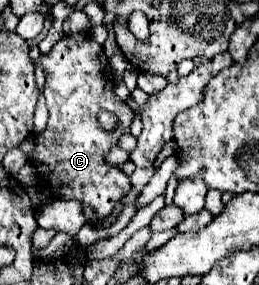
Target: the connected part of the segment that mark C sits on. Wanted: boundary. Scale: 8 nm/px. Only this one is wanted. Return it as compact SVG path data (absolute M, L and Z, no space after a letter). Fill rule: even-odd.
M77 32L75 36L61 38L51 48L51 52L41 54L35 60L35 66L43 68L47 74L43 96L47 98L49 122L45 130L35 136L33 154L29 160L29 164L37 172L37 184L27 186L25 190L31 200L43 204L39 196L39 184L45 184L51 192L49 198L75 198L91 206L95 218L101 220L111 214L115 202L127 196L131 188L129 176L125 176L121 168L113 170L105 166L105 154L111 146L117 144L121 134L129 132L133 114L129 106L115 96L115 82L109 58L105 56L103 46L93 40L91 32ZM101 110L117 116L119 126L113 132L105 130L99 124L97 114Z

